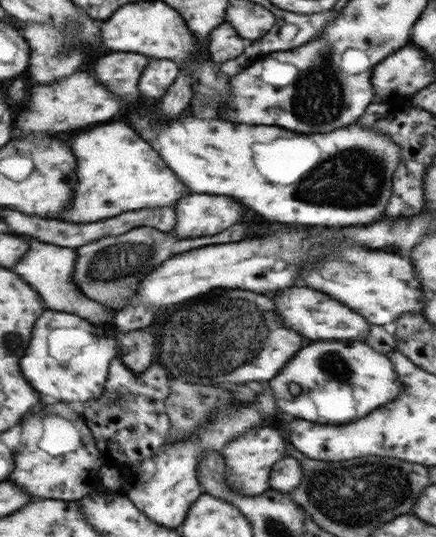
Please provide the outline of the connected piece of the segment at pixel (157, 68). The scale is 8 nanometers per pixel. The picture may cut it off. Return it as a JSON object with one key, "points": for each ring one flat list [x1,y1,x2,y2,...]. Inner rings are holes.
{"points":[[151,58,147,69,143,70,139,87,145,97,163,97,174,85,182,71,171,60]]}

